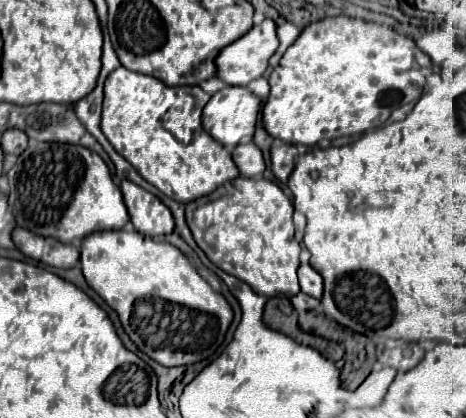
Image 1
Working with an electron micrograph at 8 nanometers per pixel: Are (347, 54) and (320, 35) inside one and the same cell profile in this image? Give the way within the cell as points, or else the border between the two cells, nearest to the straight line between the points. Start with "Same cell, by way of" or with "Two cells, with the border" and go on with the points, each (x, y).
Same cell, by way of (333, 44)

